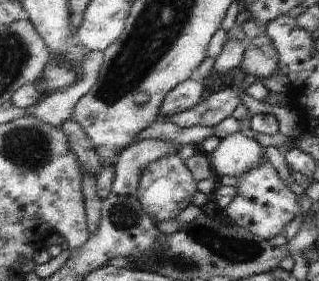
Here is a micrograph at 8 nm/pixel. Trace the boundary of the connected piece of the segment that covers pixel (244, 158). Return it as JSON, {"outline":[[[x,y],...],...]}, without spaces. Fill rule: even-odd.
{"outline":[[[235,132],[221,139],[210,156],[217,175],[238,179],[265,157],[265,147],[245,133]]]}

